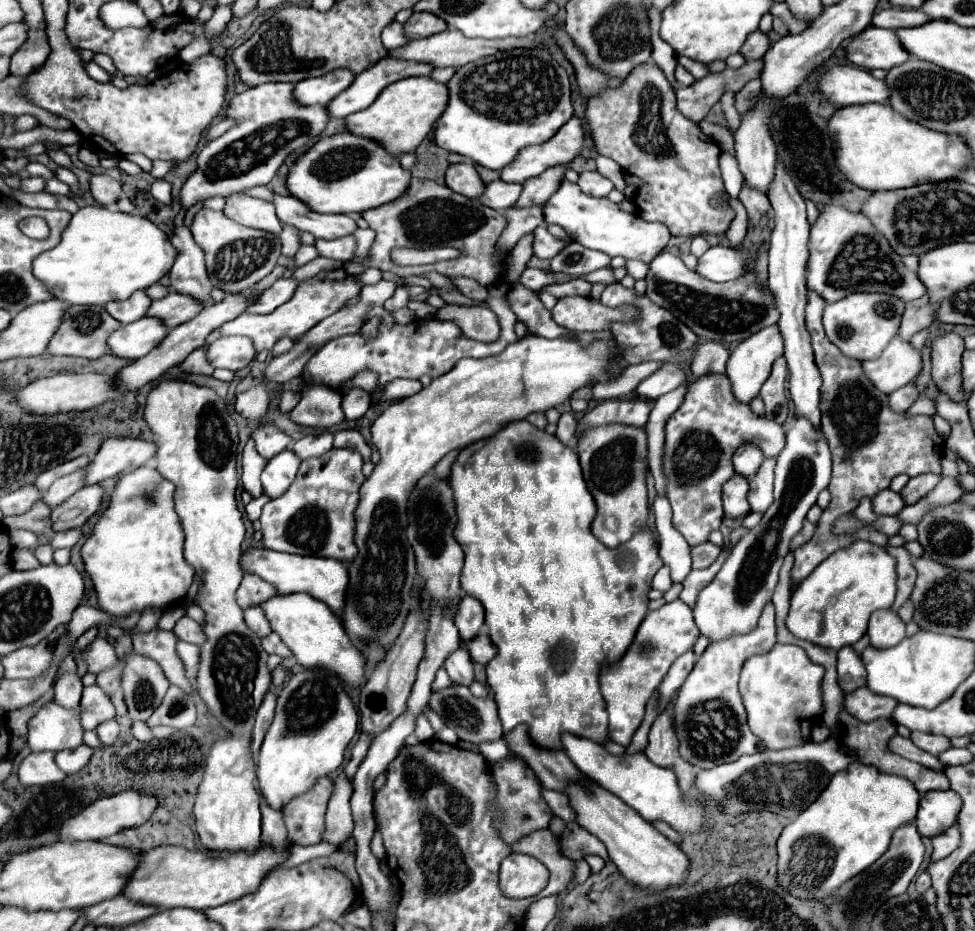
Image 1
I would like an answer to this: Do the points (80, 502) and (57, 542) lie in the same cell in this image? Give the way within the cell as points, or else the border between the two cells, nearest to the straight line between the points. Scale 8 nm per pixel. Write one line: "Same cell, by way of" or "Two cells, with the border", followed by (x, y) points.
Two cells, with the border (55, 533), (64, 530), (71, 530), (74, 528), (81, 528)

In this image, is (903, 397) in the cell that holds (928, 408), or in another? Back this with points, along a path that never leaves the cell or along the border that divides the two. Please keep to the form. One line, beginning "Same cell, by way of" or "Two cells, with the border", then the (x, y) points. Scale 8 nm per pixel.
Two cells, with the border (906, 413), (908, 411), (908, 408), (910, 408), (910, 406), (912, 406), (912, 404), (914, 404), (914, 402), (920, 397)

